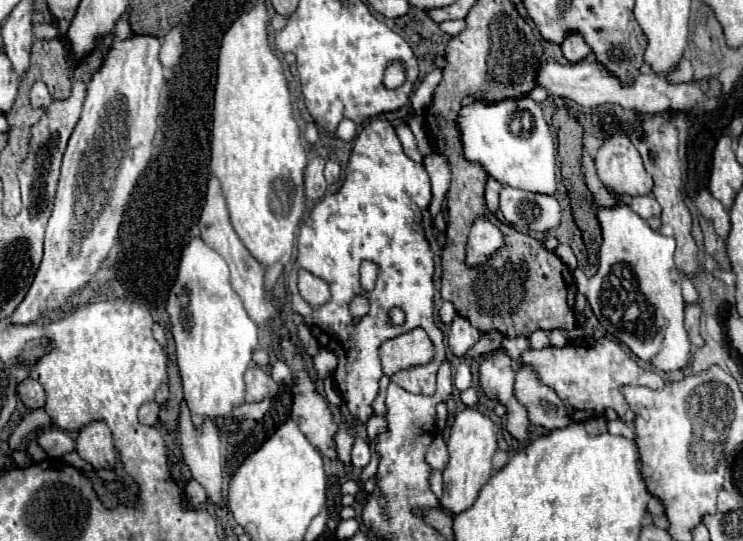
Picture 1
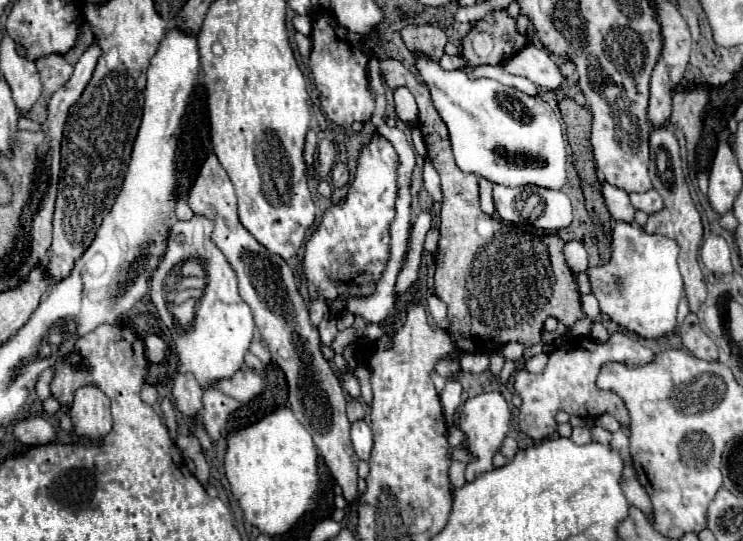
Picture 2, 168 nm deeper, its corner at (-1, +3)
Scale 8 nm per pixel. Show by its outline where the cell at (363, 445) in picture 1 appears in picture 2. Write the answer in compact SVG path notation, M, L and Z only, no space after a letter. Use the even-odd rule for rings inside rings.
M355 420L351 424L351 442L353 442L355 454L361 460L369 460L369 454L373 448L373 436L371 436L371 428L365 420Z

